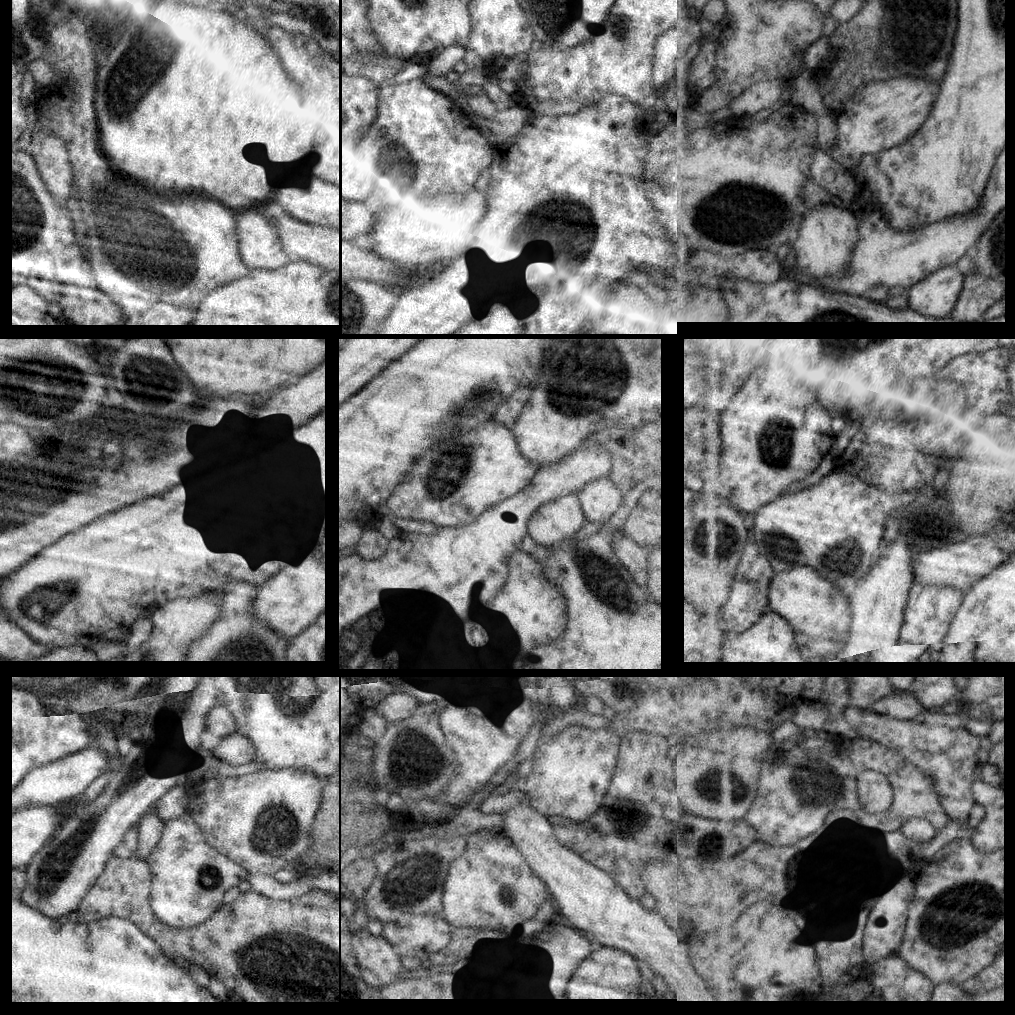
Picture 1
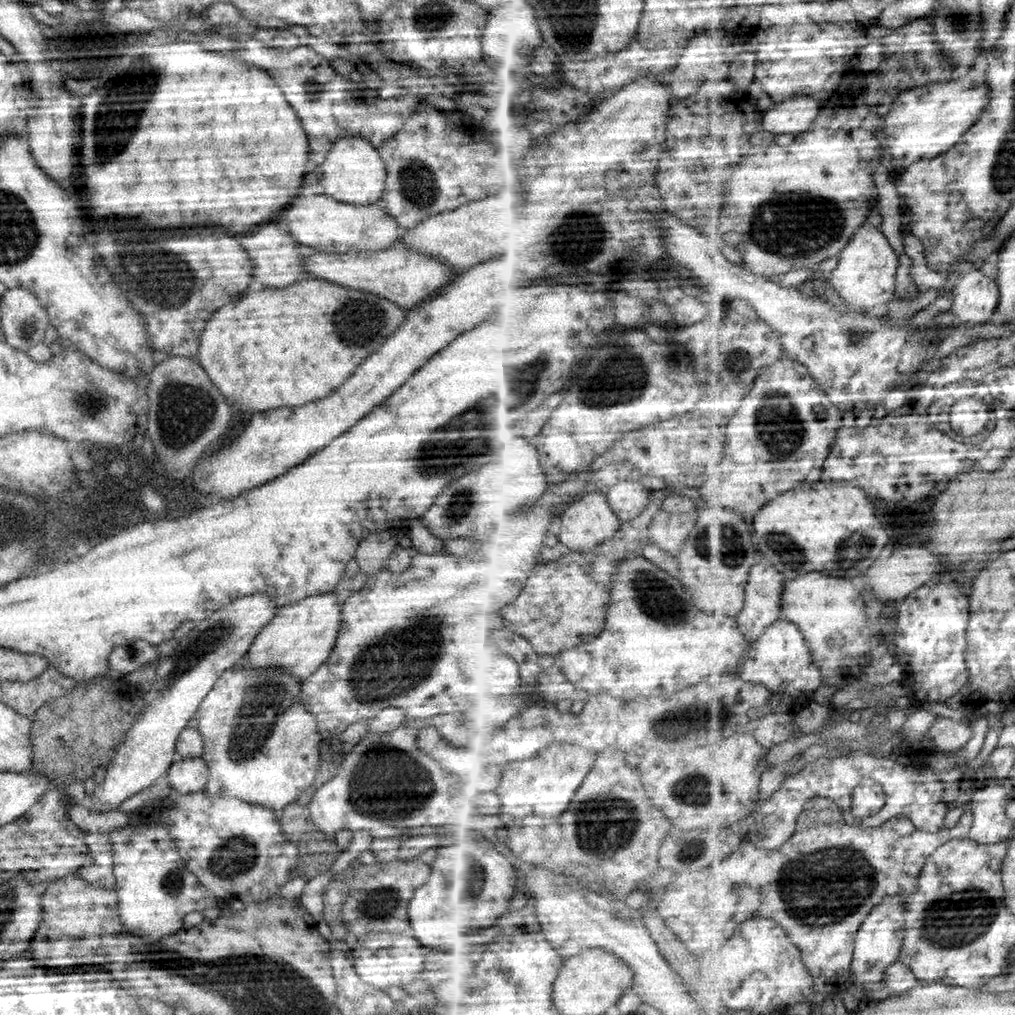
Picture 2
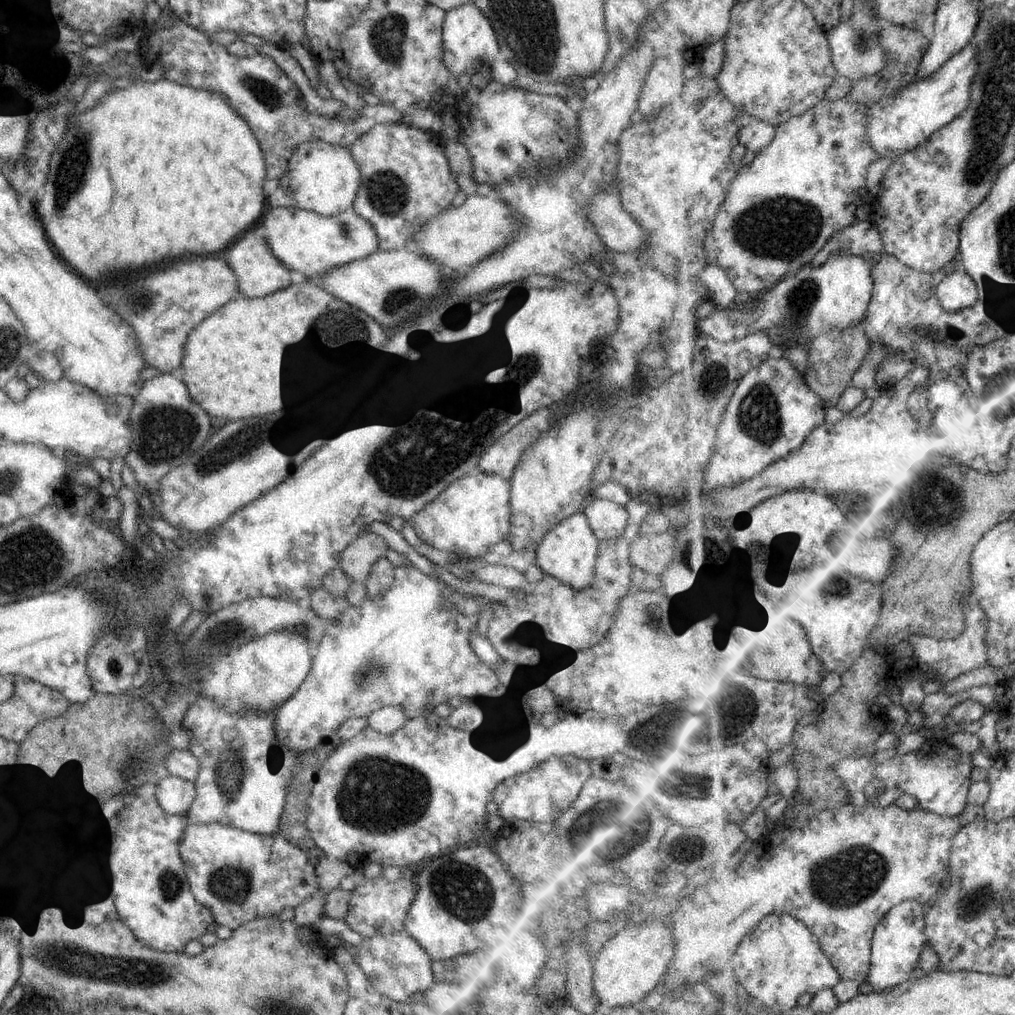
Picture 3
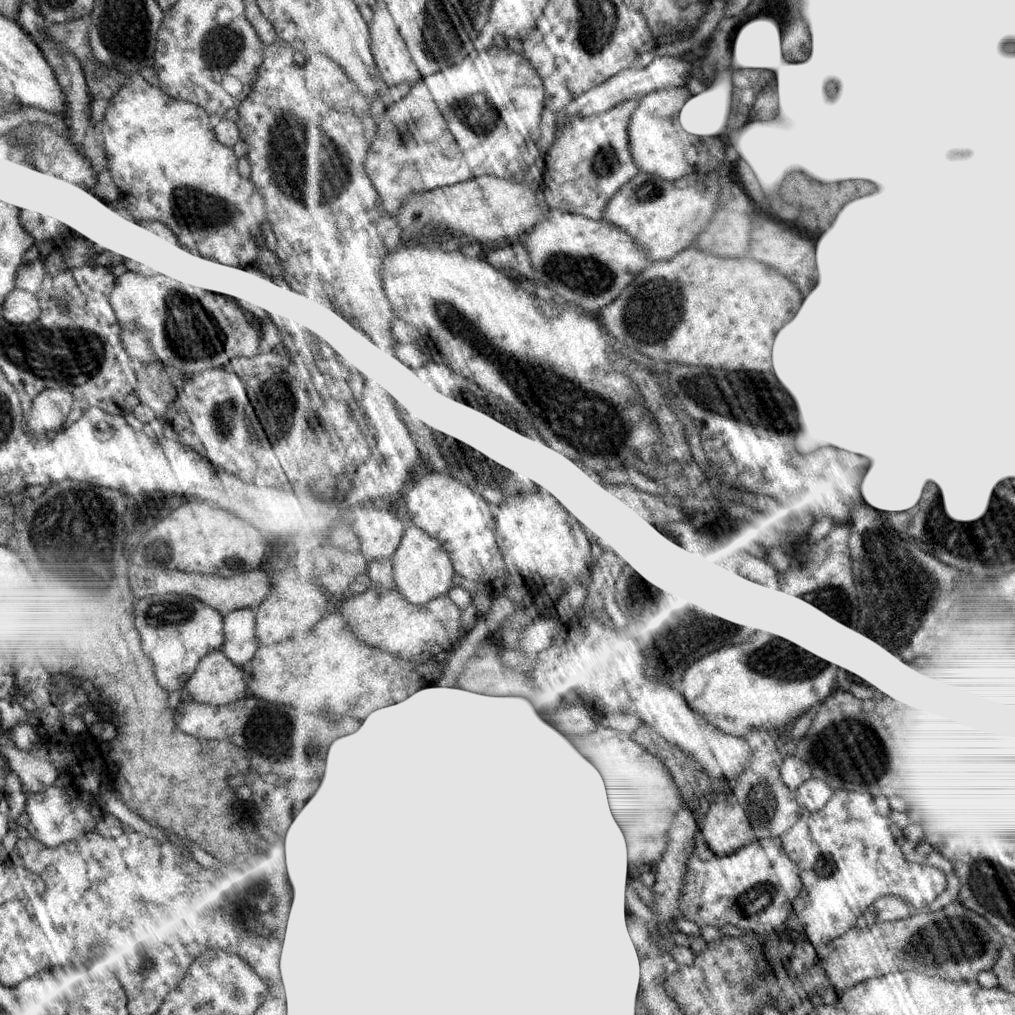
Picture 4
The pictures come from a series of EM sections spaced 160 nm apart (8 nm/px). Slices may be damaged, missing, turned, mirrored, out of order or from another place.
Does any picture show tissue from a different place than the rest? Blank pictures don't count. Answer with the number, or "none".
none

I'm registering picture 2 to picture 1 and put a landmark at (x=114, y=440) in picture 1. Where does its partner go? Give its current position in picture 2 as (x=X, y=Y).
(x=138, y=459)

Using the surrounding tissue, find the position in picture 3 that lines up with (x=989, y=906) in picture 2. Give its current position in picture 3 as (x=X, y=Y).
(x=999, y=889)

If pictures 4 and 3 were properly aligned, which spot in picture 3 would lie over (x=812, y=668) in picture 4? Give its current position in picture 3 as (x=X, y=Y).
(x=173, y=671)

